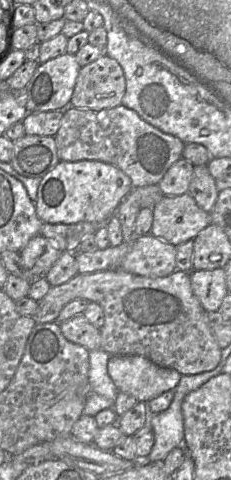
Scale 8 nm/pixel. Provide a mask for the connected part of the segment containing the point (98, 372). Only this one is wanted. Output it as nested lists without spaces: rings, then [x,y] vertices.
[[[92,350],[89,354],[90,391],[115,401],[118,389],[108,374],[108,361],[111,355],[102,350]]]

